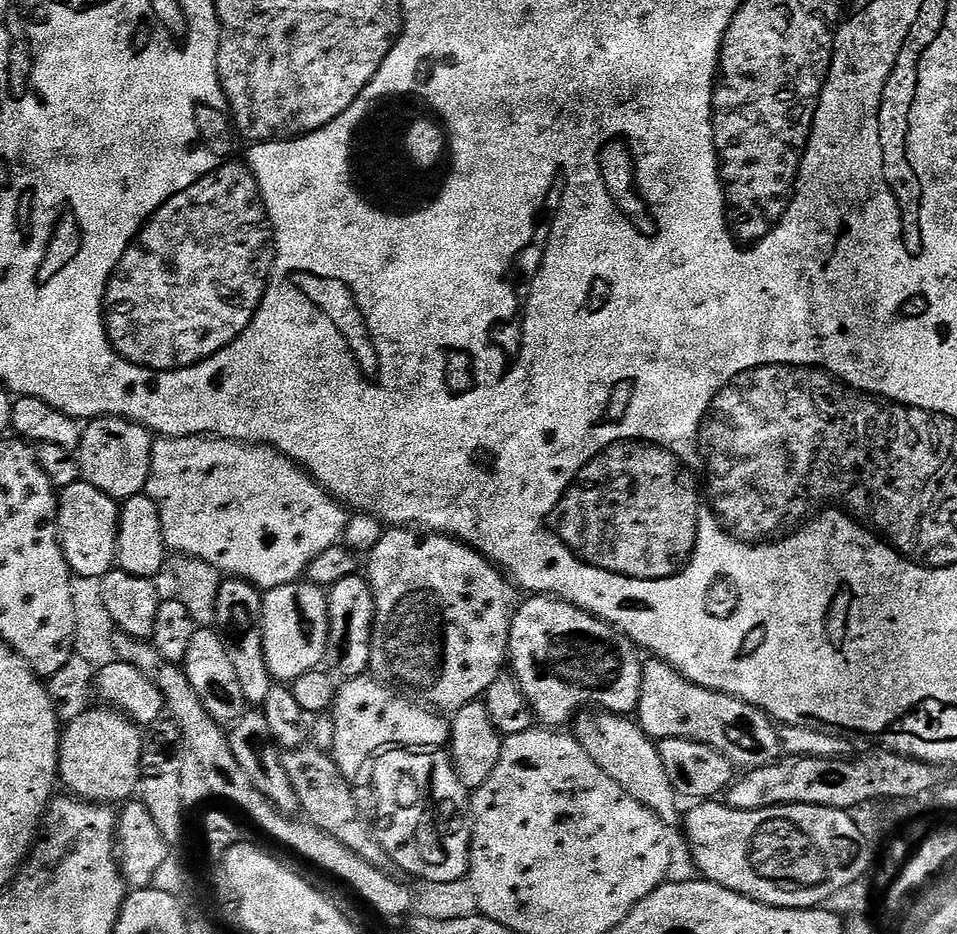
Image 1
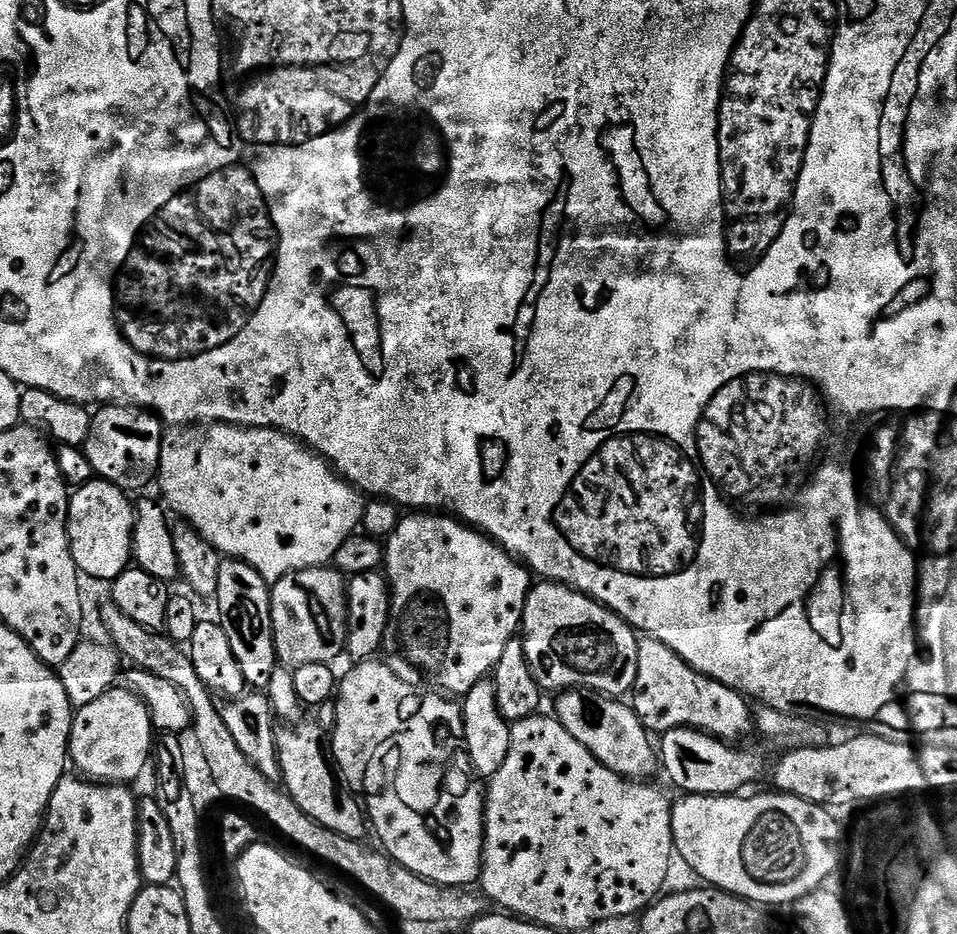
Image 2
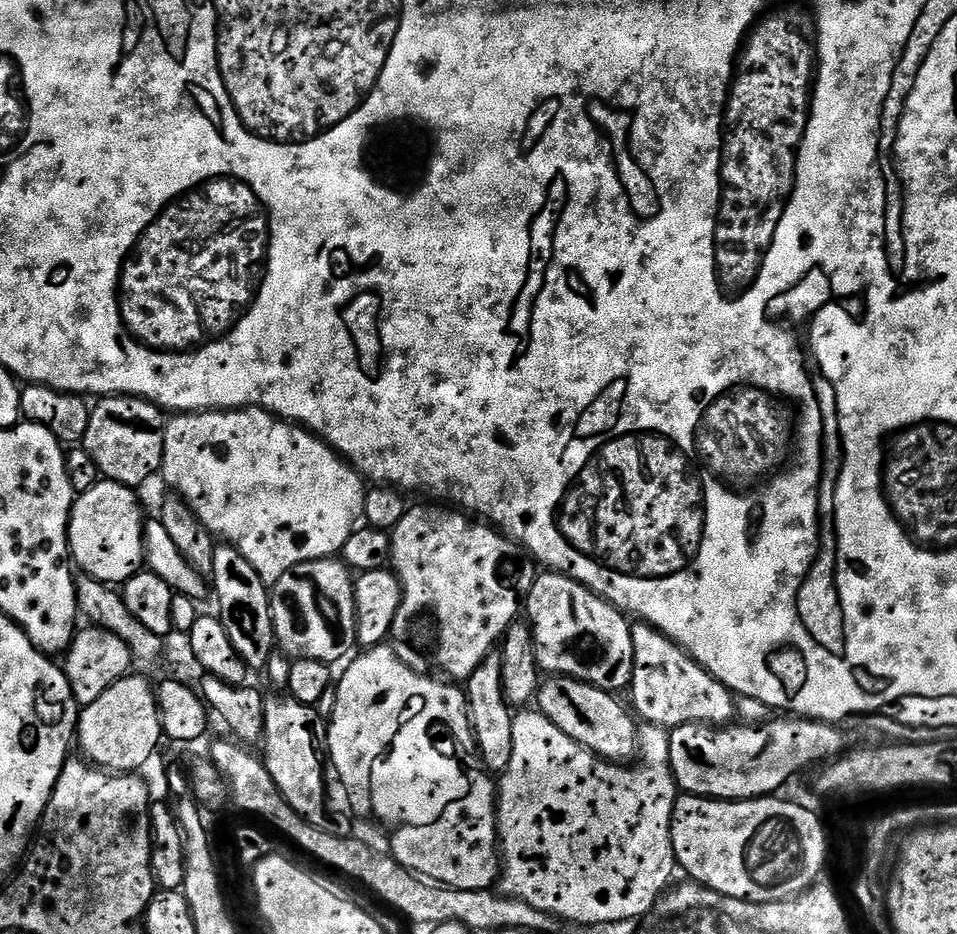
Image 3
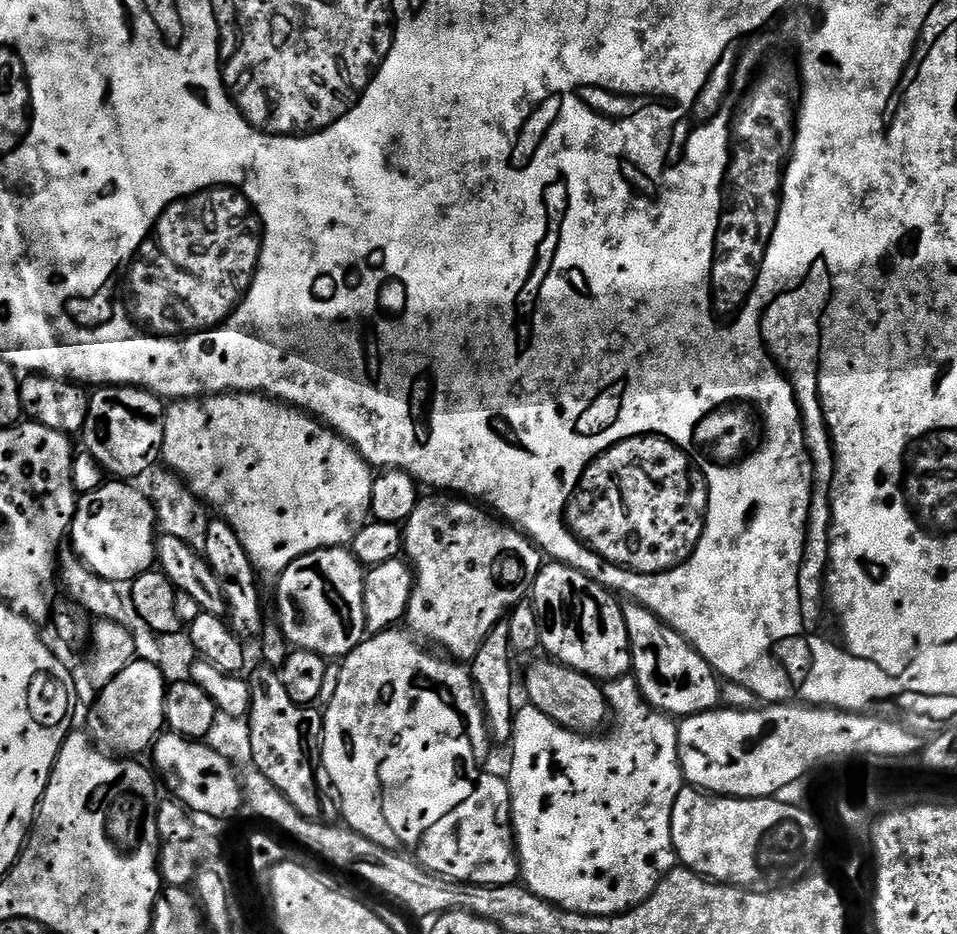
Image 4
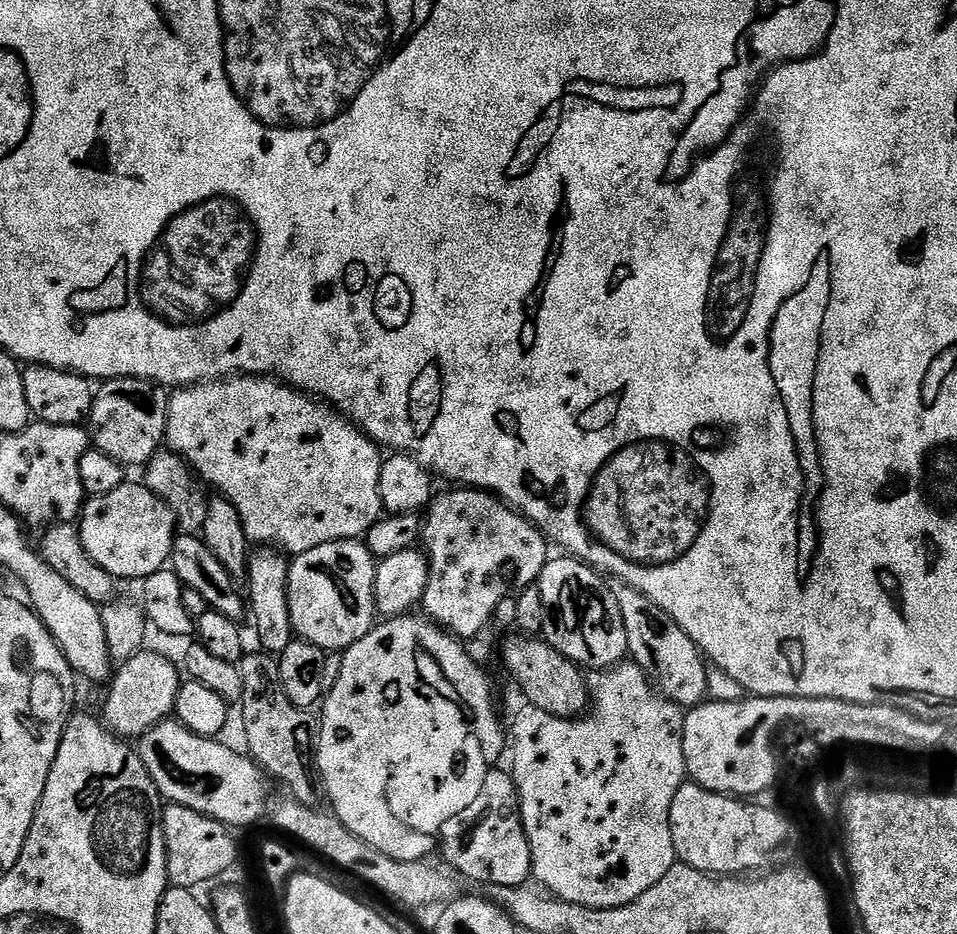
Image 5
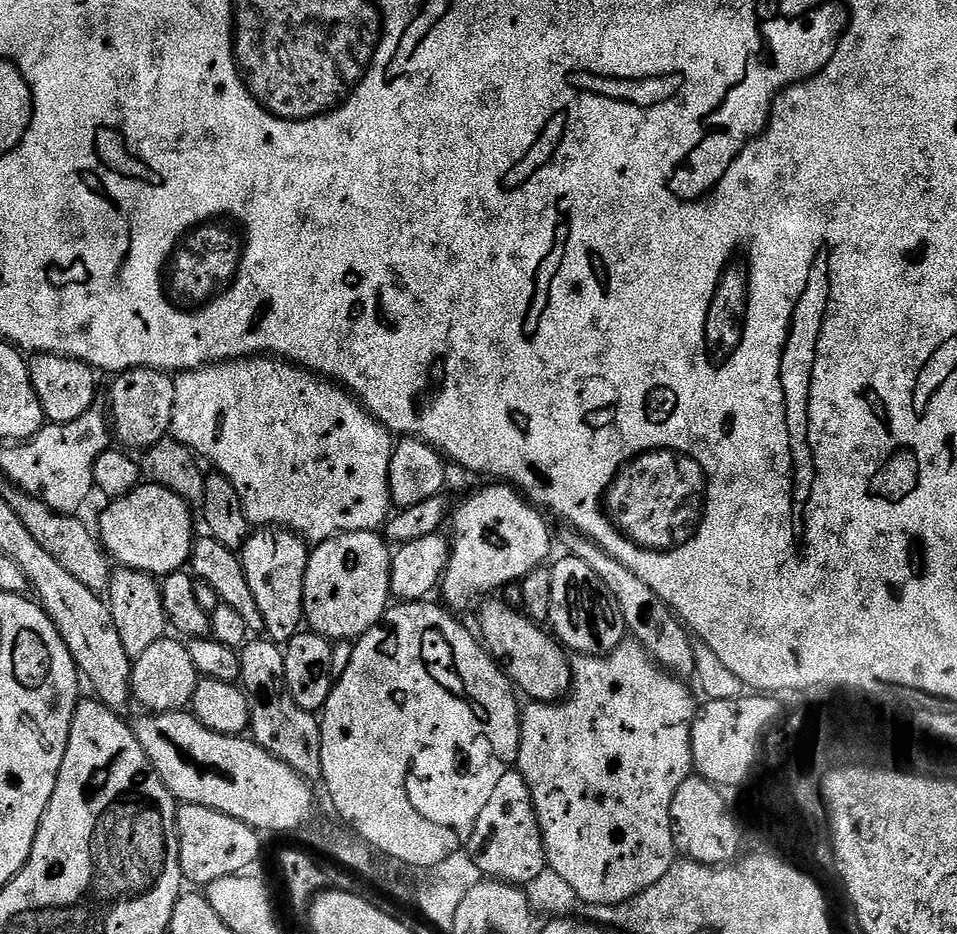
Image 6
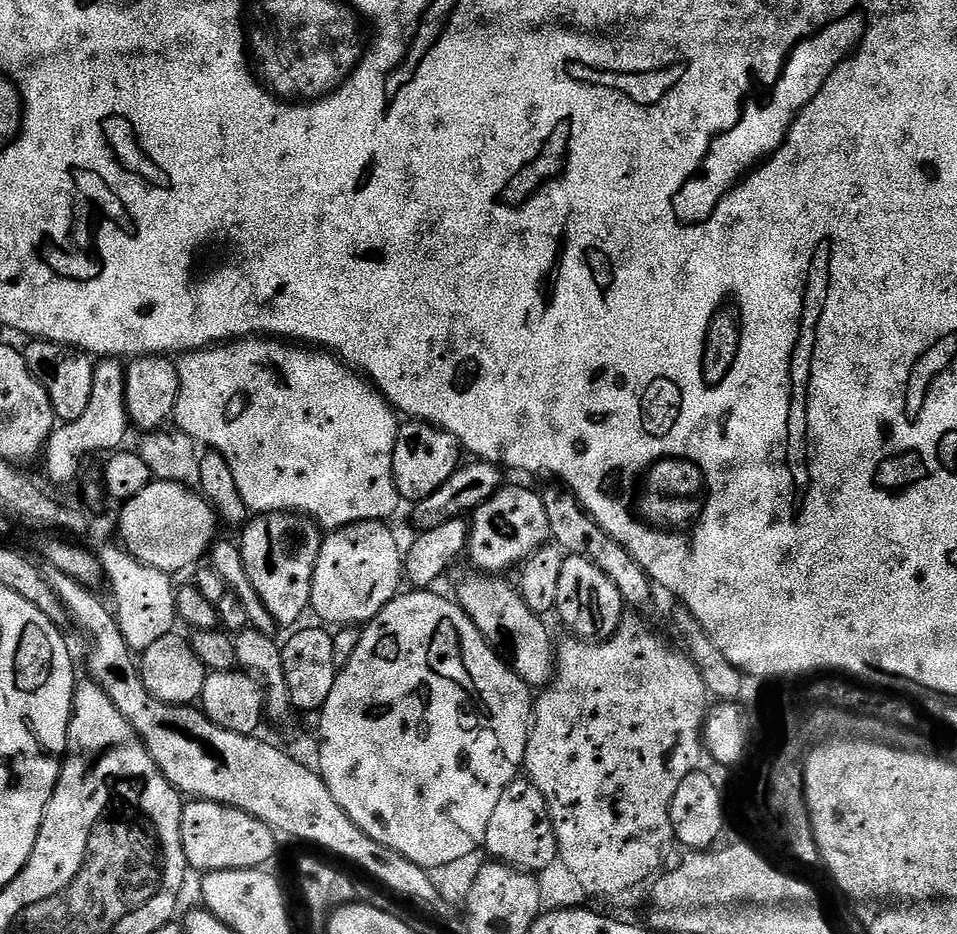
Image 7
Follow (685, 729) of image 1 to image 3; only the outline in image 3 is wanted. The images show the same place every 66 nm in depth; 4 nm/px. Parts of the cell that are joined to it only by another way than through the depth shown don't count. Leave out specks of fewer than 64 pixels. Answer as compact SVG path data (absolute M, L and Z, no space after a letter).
M636 622L632 624L632 641L634 670L630 685L631 707L644 724L656 724L659 728L671 730L683 724L728 726L737 719L733 693L669 636L662 635L650 624Z

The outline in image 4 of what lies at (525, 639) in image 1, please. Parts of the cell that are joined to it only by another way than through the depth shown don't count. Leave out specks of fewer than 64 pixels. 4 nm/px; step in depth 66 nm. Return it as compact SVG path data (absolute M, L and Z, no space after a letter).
M548 562L532 584L530 599L540 619L540 648L548 651L545 653L551 659L597 682L616 680L631 673L632 655L624 610L609 589L569 564Z

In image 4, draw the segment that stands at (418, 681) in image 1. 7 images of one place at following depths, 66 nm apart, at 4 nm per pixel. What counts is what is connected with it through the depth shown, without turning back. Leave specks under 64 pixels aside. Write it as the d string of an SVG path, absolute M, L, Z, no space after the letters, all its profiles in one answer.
M452 494L428 495L425 495L419 500L416 504L414 514L410 514L410 518L405 520L402 525L402 552L406 557L407 563L411 564L414 573L412 597L408 603L406 624L409 624L407 627L411 629L417 637L425 636L426 639L433 640L436 644L441 644L441 646L445 648L443 651L447 653L449 657L455 658L460 662L470 662L474 658L474 654L478 654L478 646L482 646L482 642L490 634L490 630L494 630L494 626L499 620L505 619L509 611L515 608L521 600L525 599L525 597L531 593L532 584L538 578L542 567L542 553L540 549L536 547L535 543L529 540L519 528L505 522L503 519L497 518L491 511L481 507L479 503L473 502L468 498L457 498Z

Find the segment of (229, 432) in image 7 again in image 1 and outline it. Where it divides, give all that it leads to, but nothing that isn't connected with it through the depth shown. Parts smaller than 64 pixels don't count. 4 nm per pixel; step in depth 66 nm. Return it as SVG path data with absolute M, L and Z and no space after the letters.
M166 436L157 439L152 446L152 465L146 494L152 499L154 506L158 506L160 534L164 537L165 545L173 553L193 556L195 560L205 560L214 565L221 574L247 580L249 584L255 584L261 590L299 581L307 573L310 562L314 562L314 558L318 558L322 550L330 550L330 546L341 543L349 518L345 505L336 497L328 495L295 460L283 456L277 448L270 448L266 444L242 444L238 440L222 440L214 436Z

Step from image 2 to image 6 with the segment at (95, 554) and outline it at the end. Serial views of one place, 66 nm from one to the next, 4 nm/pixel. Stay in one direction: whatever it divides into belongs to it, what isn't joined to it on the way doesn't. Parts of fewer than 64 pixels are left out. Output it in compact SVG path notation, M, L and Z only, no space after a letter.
M144 482L130 494L111 501L107 506L109 508L100 516L98 539L105 553L115 563L117 560L117 565L131 568L134 572L145 573L153 578L163 578L172 572L181 571L189 563L194 543L194 535L192 536L193 509L181 496L155 482Z

